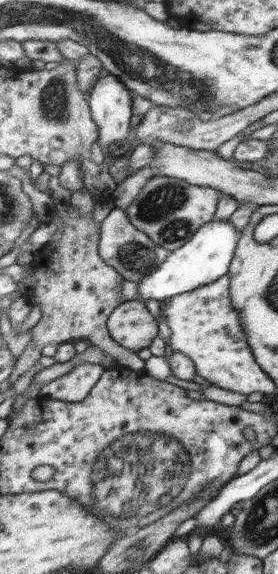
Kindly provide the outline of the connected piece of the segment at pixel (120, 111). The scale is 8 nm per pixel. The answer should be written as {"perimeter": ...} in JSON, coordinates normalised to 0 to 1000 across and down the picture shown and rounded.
{"perimeter":[[[414,131],[360,136],[320,162],[320,192],[335,213],[356,220],[356,256],[385,268],[392,254],[414,247],[450,247],[471,237],[471,206],[478,206],[482,160]]]}

